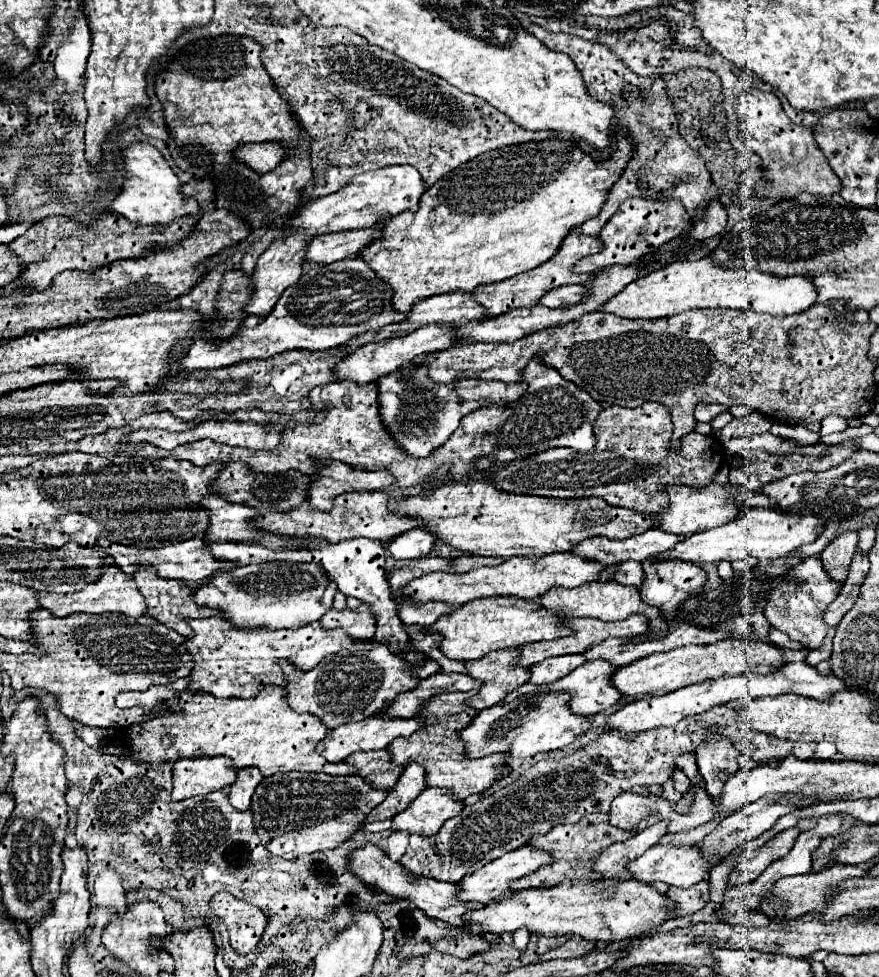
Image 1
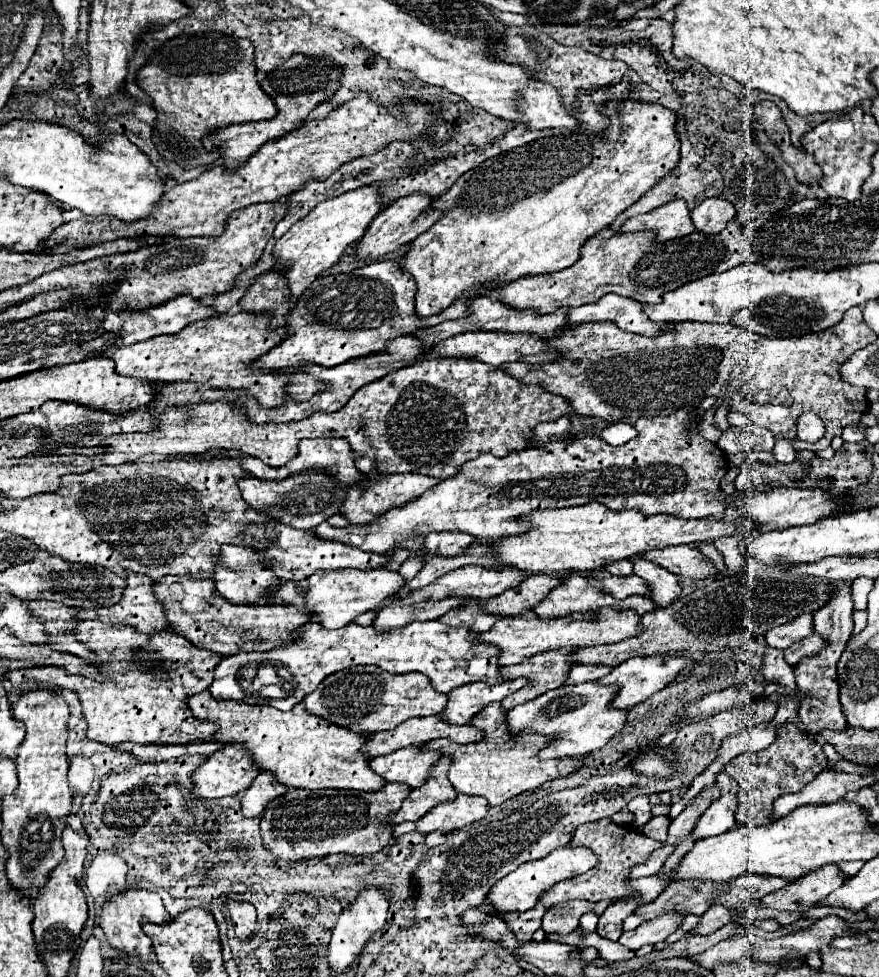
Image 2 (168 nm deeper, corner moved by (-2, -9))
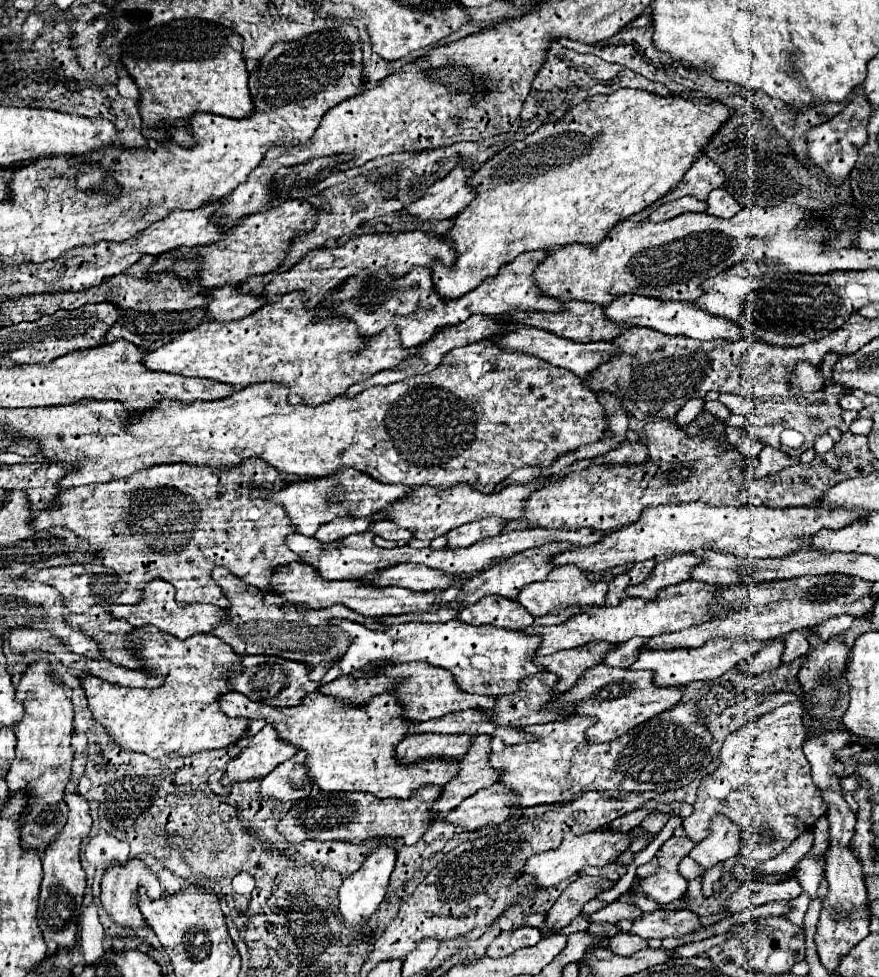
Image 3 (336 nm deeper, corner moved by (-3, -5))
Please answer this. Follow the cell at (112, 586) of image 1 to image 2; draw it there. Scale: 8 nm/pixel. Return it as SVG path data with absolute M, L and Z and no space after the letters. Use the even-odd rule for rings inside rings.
M130 574L122 602L102 610L80 610L80 620L126 622L144 634L170 630L162 602L154 598L154 582L146 574Z

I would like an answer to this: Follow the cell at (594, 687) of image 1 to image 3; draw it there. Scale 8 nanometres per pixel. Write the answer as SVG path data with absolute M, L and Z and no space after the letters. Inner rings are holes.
M709 642L707 646L695 648L695 650L643 650L637 658L637 662L631 666L631 670L651 670L653 672L653 684L671 688L671 686L685 686L695 680L709 680L719 678L727 670L731 670L737 662L753 658L755 652L759 652L765 644L761 642Z

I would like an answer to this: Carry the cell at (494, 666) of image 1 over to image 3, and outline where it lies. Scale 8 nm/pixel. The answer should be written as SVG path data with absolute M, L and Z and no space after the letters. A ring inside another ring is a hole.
M591 642L587 646L579 646L579 648L571 648L571 650L563 650L563 652L555 652L549 656L535 656L533 662L537 666L543 666L545 670L553 672L559 680L553 686L555 694L567 692L579 678L579 674L583 674L583 670L599 664L599 658L603 658L603 654L611 648L611 644L607 642Z

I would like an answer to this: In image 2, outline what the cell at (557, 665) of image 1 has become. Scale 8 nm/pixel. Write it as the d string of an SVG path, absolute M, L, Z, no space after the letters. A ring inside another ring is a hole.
M576 664L568 672L566 684L576 684L576 682L588 682L588 680L598 680L610 672L610 666L602 664Z

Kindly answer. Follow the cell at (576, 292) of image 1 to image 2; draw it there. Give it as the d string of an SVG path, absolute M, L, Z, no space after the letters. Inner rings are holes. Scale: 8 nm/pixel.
M606 294L594 304L568 308L568 320L572 324L606 322L606 320L610 320L616 326L620 326L622 330L638 332L638 334L644 334L644 336L658 336L664 330L672 330L674 328L674 322L668 322L668 324L652 322L644 314L640 302L636 302L632 298L616 296L616 294Z

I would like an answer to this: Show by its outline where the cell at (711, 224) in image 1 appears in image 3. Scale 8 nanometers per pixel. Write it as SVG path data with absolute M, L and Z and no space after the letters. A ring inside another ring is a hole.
M723 188L713 190L707 198L707 214L713 214L719 218L733 218L733 214L737 214L739 210L741 210L741 206Z

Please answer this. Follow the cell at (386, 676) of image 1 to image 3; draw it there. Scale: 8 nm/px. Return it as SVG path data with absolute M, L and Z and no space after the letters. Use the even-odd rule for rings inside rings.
M425 662L383 666L383 668L369 670L369 672L361 674L359 678L353 678L353 674L347 674L347 676L341 676L341 678L321 686L319 692L333 696L339 702L347 702L347 704L359 706L359 708L367 706L373 700L373 696L377 696L377 694L393 692L393 694L397 694L397 700L403 706L403 718L409 722L425 722L425 720L441 718L449 712L459 712L459 710L467 710L467 708L487 710L495 704L493 696L477 696L477 694L463 692L461 688L457 688L455 680L451 678L451 674L447 670L427 666Z

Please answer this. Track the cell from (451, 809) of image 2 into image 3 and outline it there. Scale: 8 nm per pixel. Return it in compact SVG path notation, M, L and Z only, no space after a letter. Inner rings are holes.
M497 782L495 786L479 790L471 798L465 798L447 814L445 822L477 830L485 824L501 824L509 816L511 806L517 804L517 794Z

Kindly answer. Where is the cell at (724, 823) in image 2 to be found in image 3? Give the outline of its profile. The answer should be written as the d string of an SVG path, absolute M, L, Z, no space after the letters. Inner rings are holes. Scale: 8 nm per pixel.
M715 814L709 820L709 836L699 844L695 844L689 856L709 870L717 862L735 856L739 852L739 846L741 846L739 826L735 826L735 822L731 822L723 814Z

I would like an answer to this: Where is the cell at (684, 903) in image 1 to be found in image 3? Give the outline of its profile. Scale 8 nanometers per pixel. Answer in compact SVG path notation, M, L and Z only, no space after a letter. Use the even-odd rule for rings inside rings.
M617 932L611 940L609 940L609 948L615 950L615 954L623 954L623 956L631 956L643 948L647 948L647 940L639 938L637 934L629 934L629 932Z

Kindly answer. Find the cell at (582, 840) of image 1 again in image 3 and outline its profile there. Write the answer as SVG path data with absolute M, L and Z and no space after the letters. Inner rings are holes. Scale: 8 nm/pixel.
M671 836L657 852L657 872L633 882L631 890L645 894L659 904L683 898L687 892L687 880L677 872L677 864L691 852L691 846L695 846L695 842L691 842L687 836Z

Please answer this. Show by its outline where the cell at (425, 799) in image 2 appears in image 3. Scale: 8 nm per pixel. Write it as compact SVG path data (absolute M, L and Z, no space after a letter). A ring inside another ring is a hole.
M481 734L475 736L469 752L457 760L457 776L453 776L443 788L441 788L441 796L433 802L431 812L435 814L435 818L443 818L449 810L453 810L455 806L459 806L459 802L463 802L463 798L475 794L481 788L487 788L491 784L497 782L497 772L489 768L489 736Z

